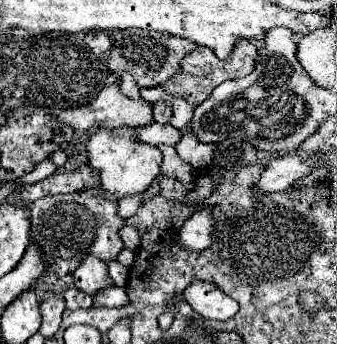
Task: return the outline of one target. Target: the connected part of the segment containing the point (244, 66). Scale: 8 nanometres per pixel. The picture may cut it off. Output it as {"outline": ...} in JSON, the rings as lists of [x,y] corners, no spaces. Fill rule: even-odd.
{"outline":[[[239,40],[235,50],[231,52],[231,56],[227,60],[219,60],[211,48],[201,48],[199,46],[197,50],[193,50],[191,54],[185,56],[185,60],[179,66],[181,70],[175,76],[171,76],[167,82],[163,82],[159,88],[163,88],[171,96],[185,98],[193,108],[197,108],[203,100],[209,98],[211,90],[217,88],[221,82],[237,80],[237,78],[243,78],[243,76],[251,74],[251,70],[255,68],[255,58],[257,58],[257,48],[249,40]]]}

